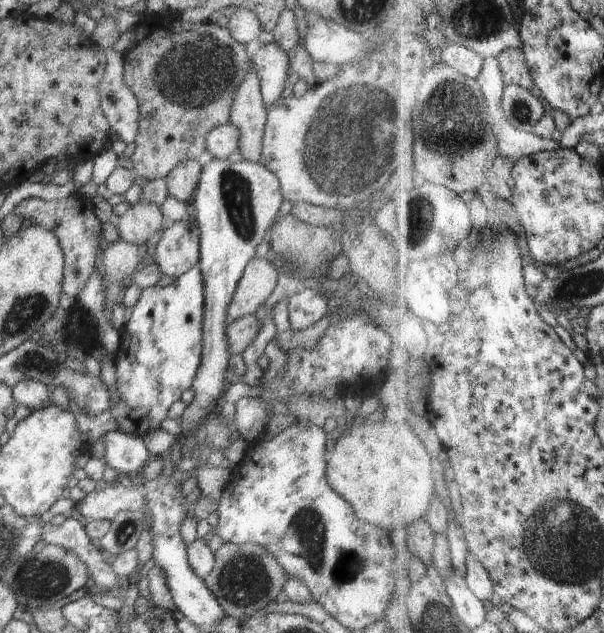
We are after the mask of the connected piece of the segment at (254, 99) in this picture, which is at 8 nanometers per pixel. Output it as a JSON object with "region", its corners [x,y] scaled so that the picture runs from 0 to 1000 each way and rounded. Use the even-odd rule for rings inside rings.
{"region":[[[421,101],[389,144],[379,179],[379,193],[397,207],[394,232],[406,258],[429,261],[435,232],[435,213],[442,193],[442,175],[424,122]]]}

